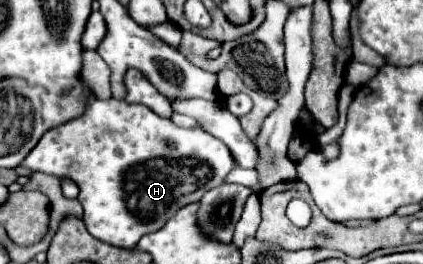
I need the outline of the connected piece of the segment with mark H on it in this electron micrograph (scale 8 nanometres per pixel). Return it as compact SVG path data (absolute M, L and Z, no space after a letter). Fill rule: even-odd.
M95 98L83 116L45 132L21 166L31 172L45 172L75 182L79 186L77 200L83 206L83 222L89 234L117 248L135 248L141 236L157 232L181 208L199 202L205 192L221 186L235 164L225 144L201 128L179 128L173 120L157 116L143 104Z

